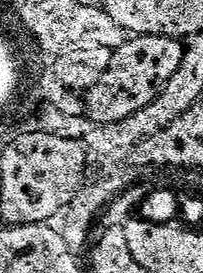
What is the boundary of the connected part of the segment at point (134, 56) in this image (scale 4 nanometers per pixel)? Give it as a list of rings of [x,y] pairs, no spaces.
[[[130,33],[121,39],[117,45],[110,48],[110,57],[104,69],[100,71],[99,76],[95,78],[89,85],[84,85],[81,91],[81,110],[87,111],[91,116],[91,120],[99,123],[107,123],[108,121],[116,121],[120,117],[128,117],[130,113],[136,113],[138,109],[148,105],[148,101],[152,101],[152,97],[156,97],[160,93],[160,87],[168,81],[172,70],[170,64],[170,55],[166,52],[167,40],[161,35],[151,35],[149,33]]]

